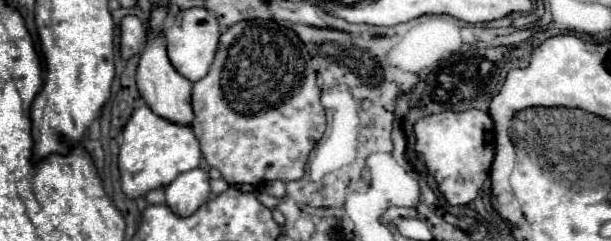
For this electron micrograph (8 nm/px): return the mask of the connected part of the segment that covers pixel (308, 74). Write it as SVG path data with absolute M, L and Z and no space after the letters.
M242 20L220 36L216 58L204 78L192 84L194 134L206 162L220 170L228 184L252 184L282 180L292 182L304 176L310 152L326 130L326 112L320 102L320 86L304 42L292 28L274 20Z

